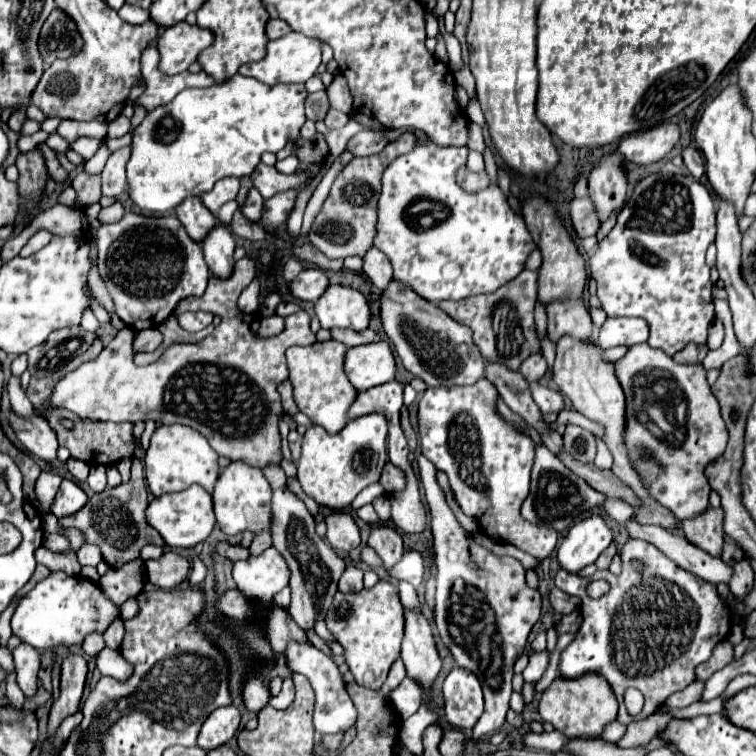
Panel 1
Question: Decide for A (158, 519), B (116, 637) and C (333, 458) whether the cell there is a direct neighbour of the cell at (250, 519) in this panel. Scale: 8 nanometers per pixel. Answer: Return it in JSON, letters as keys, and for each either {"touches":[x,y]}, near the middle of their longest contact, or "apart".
{"A":{"touches":[213,508]},"B":"apart","C":"apart"}

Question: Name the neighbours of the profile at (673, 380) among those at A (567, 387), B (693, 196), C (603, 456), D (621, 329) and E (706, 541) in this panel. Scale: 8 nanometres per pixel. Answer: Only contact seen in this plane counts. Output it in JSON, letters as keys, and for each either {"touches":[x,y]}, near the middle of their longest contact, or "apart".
{"A":{"touches":[627,451]},"B":{"touches":[659,348]},"C":"apart","D":{"touches":[638,343]},"E":{"touches":[695,516]}}

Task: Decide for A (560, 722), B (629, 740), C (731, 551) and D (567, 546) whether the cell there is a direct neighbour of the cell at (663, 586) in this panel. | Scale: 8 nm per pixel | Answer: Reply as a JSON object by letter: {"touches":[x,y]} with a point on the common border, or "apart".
{"A":{"touches":[603,679]},"B":{"touches":[643,719]},"C":"apart","D":{"touches":[569,572]}}

